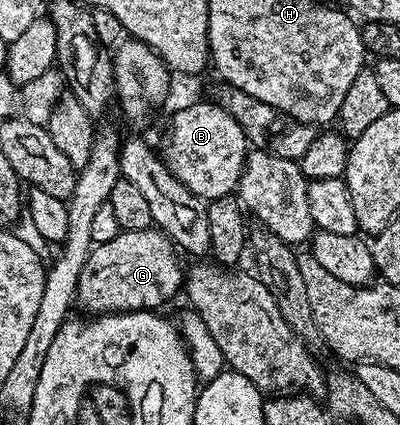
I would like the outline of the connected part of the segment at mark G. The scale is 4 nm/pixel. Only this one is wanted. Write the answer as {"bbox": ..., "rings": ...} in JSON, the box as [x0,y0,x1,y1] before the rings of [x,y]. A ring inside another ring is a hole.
{"bbox":[75,227,185,315],"rings":[[[152,227],[141,231],[120,231],[117,239],[109,239],[109,243],[95,245],[85,259],[85,267],[81,267],[75,292],[78,308],[83,308],[87,312],[84,314],[87,315],[162,310],[162,305],[169,304],[178,293],[180,296],[185,285],[185,265],[179,262],[179,257],[181,258],[180,250],[160,229]]]}

